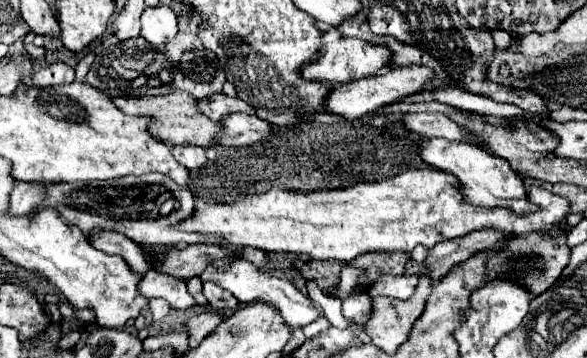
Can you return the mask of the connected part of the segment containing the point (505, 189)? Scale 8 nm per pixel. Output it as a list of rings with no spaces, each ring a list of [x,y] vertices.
[[[422,139],[420,145],[420,159],[434,169],[452,173],[458,177],[462,185],[462,195],[466,201],[478,207],[506,207],[514,213],[530,213],[536,207],[528,201],[526,189],[518,173],[512,171],[508,161],[502,161],[500,157],[494,157],[492,153],[486,153],[478,145],[470,145],[466,141],[448,141],[448,139]]]

